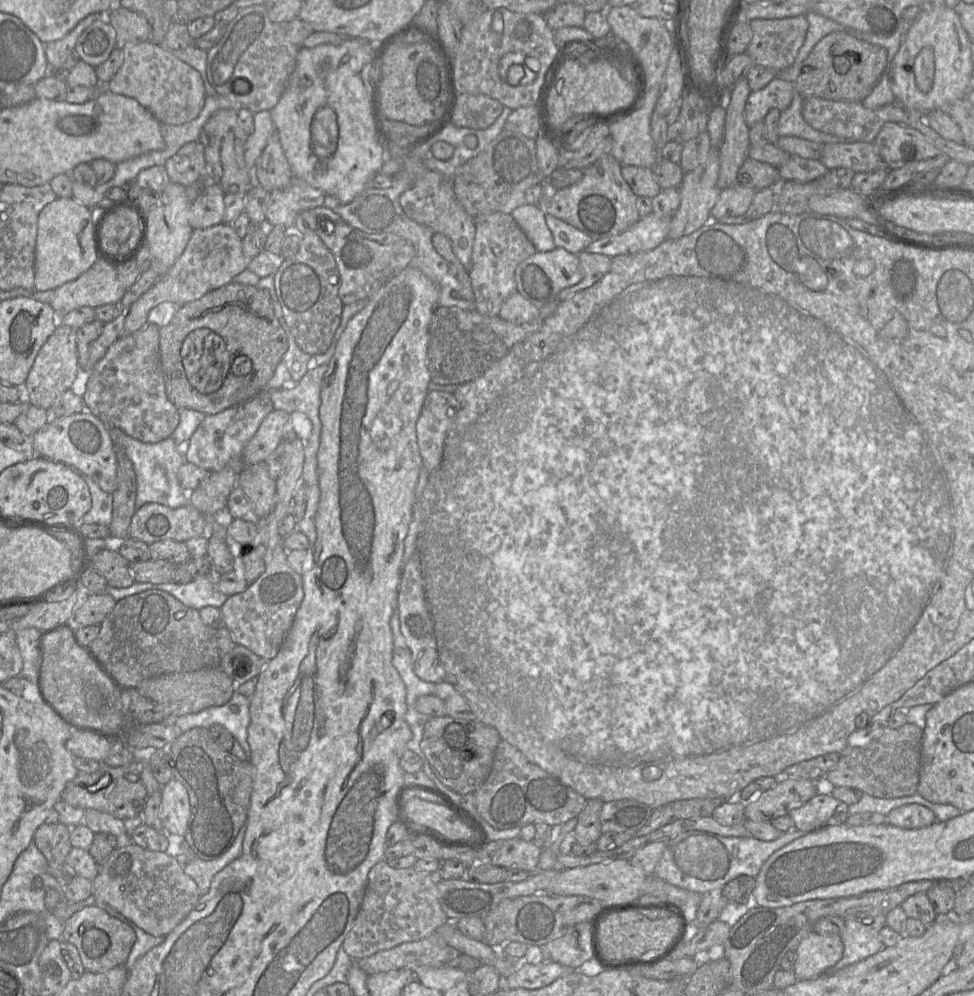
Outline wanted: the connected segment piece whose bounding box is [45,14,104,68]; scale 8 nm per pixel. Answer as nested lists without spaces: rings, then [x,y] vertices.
[[[90,14],[62,39],[45,44],[45,54],[50,68],[58,68],[64,64],[68,56],[74,52],[76,43],[83,31],[100,17],[104,17],[104,15]]]

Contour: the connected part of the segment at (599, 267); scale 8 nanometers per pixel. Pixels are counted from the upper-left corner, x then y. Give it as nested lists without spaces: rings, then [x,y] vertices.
[[[582,251],[577,256],[583,271],[583,279],[578,284],[561,291],[556,300],[563,301],[576,292],[590,287],[607,274],[611,268],[611,258],[603,254]]]

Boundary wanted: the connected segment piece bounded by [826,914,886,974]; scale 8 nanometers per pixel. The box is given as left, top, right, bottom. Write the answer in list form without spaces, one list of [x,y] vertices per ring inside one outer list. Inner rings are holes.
[[[879,914],[875,917],[865,916],[863,919],[859,919],[857,915],[849,915],[844,919],[844,923],[844,929],[840,936],[844,945],[843,956],[826,974],[833,974],[846,966],[878,953],[884,948],[879,934],[880,930],[886,925],[886,915]]]

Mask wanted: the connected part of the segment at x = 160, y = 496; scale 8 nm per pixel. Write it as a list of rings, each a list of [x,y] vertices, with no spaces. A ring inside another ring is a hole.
[[[108,427],[108,432],[115,447],[122,448],[133,465],[136,476],[136,510],[146,503],[159,503],[170,508],[189,504],[189,492],[182,488],[178,475],[186,461],[172,438],[158,443],[144,443],[128,437],[119,429]]]

